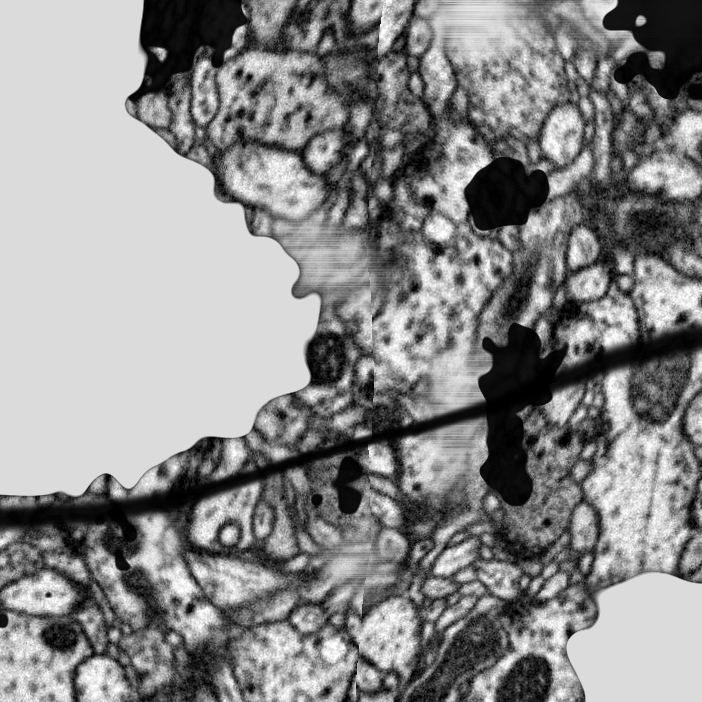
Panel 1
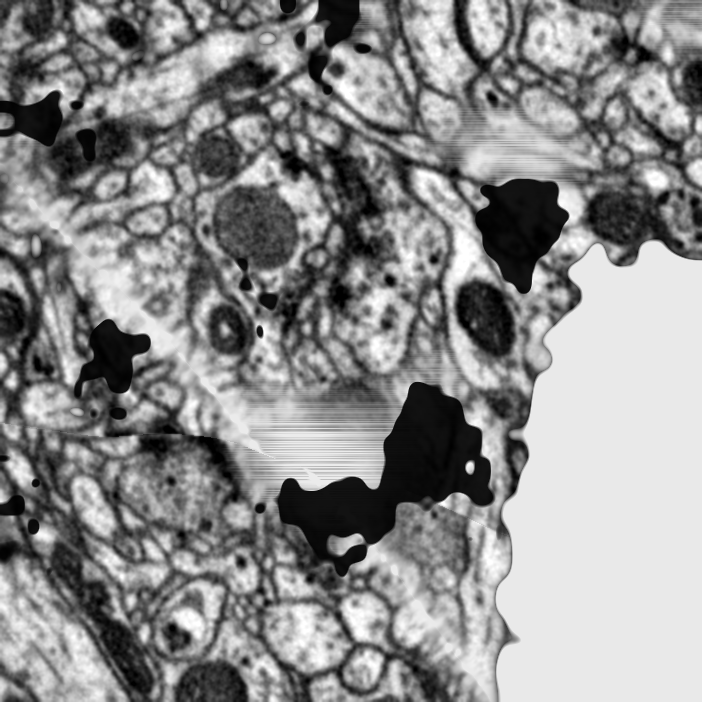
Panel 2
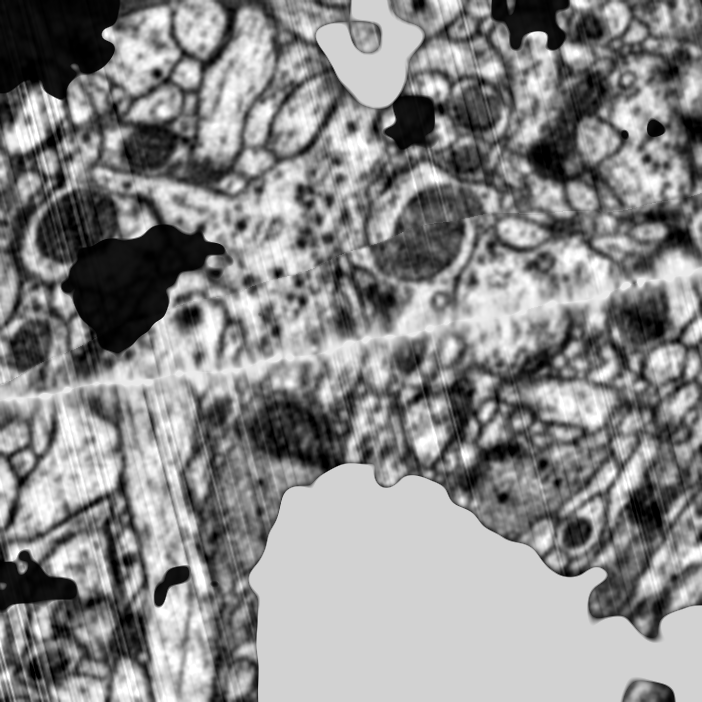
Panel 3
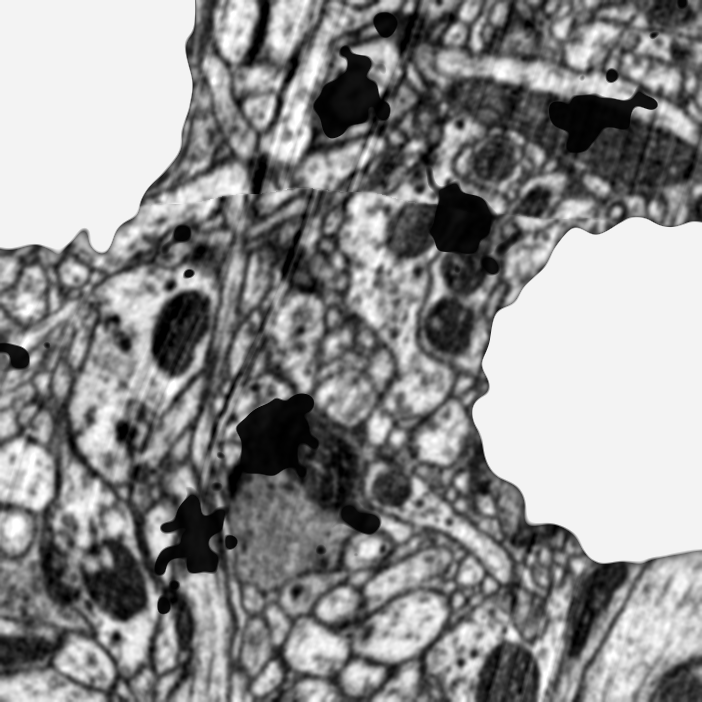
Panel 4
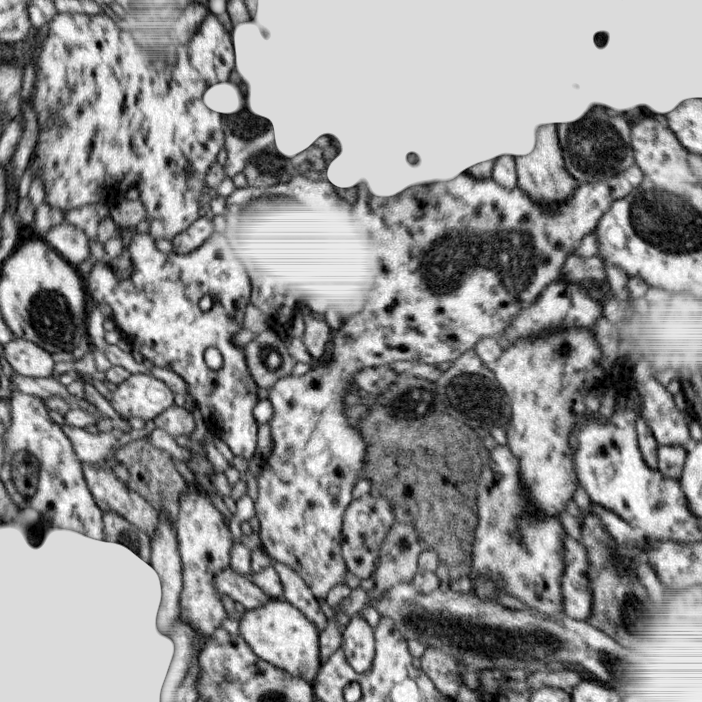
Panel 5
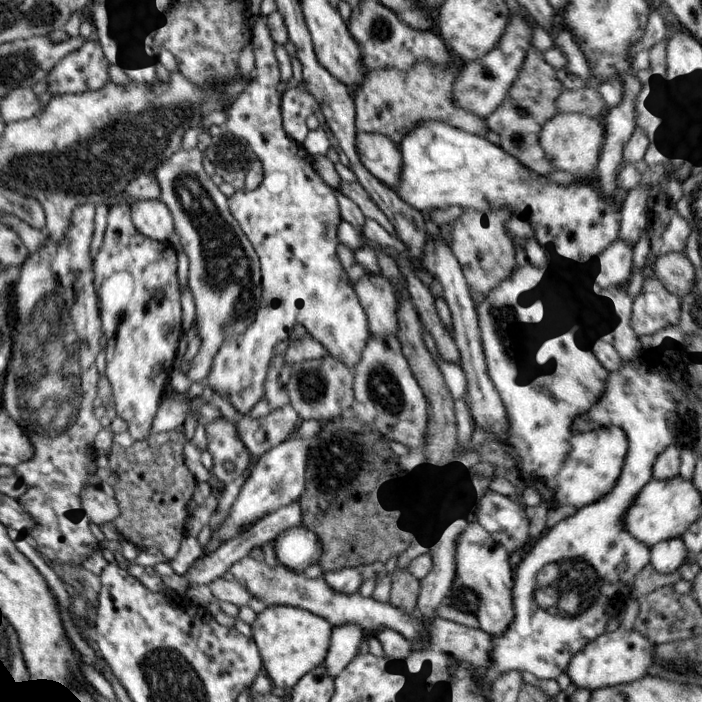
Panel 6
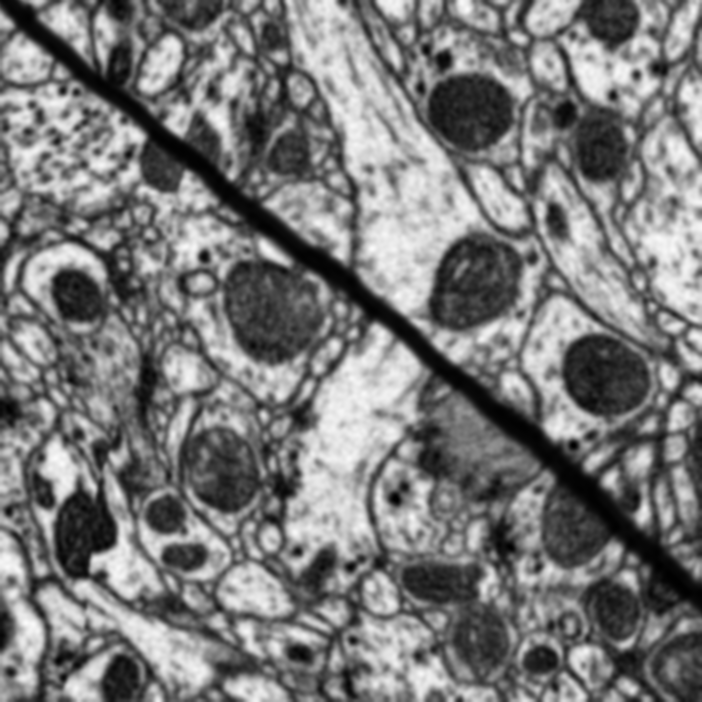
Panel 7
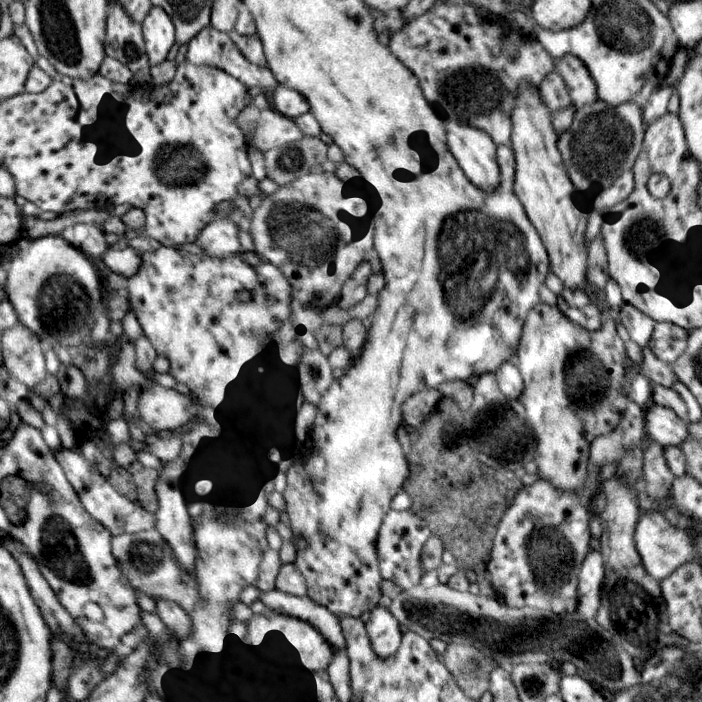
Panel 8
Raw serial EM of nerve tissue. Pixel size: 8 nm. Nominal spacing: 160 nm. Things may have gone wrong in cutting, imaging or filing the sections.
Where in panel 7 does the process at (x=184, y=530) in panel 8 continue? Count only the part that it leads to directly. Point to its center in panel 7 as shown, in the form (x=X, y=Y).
(x=178, y=429)

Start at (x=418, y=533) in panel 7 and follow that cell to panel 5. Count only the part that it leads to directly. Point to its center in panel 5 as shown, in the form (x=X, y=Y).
(x=365, y=524)

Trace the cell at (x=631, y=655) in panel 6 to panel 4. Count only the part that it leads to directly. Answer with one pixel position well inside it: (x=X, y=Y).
(x=81, y=658)

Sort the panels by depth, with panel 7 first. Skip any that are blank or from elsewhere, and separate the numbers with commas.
7, 8, 5, 3, 2, 4, 6, 1

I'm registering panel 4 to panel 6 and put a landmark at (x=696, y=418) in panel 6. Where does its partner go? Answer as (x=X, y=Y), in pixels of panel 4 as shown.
(x=16, y=388)

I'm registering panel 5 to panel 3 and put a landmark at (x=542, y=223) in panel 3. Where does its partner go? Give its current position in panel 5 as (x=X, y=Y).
(x=153, y=221)

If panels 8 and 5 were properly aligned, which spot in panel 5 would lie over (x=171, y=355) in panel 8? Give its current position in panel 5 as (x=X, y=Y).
(x=162, y=355)

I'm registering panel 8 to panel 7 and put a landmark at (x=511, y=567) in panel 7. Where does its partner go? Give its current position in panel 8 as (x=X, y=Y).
(x=501, y=602)

